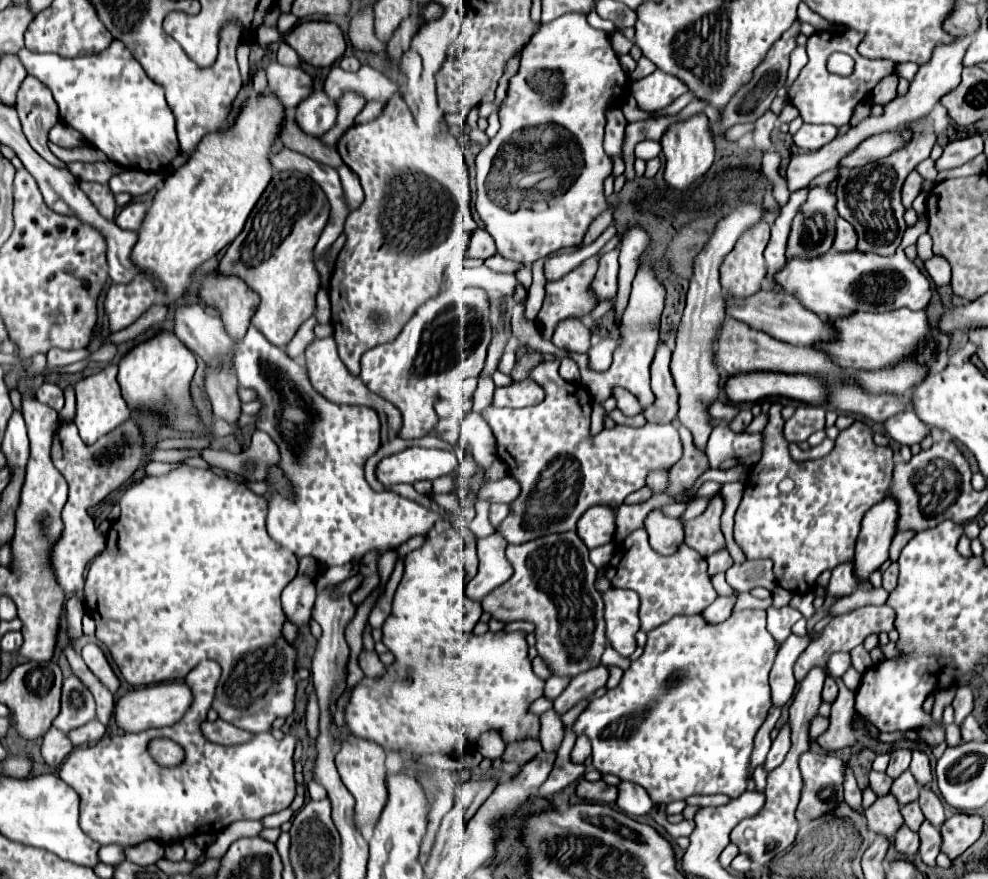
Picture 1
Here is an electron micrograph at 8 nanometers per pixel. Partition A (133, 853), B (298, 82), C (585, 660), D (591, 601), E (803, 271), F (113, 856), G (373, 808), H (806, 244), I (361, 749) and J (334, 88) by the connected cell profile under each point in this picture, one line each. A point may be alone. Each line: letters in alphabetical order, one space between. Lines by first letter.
A
B
C D
E
F
G I
H
J

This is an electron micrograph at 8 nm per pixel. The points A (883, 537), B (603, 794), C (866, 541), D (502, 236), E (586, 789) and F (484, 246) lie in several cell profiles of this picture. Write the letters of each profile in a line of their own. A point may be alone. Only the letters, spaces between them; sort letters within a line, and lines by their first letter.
A C
B E
D
F

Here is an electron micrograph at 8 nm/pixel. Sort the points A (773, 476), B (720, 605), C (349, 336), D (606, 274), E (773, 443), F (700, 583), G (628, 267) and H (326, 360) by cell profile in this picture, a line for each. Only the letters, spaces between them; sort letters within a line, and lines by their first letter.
A E
B
C
D
F
G
H

